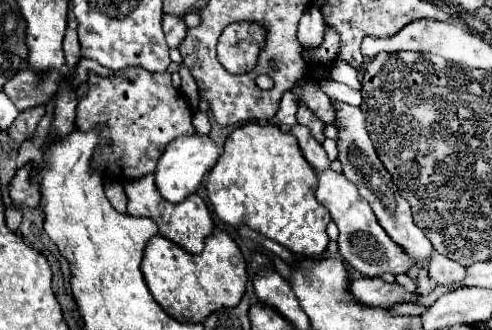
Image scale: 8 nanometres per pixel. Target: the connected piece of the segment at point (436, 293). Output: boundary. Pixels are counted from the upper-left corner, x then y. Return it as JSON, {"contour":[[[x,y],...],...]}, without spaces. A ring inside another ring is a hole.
{"contour":[[[436,286],[428,296],[422,296],[420,300],[418,300],[418,304],[424,304],[424,306],[432,306],[442,294],[446,294],[446,292],[450,292],[452,290],[452,286]]]}

